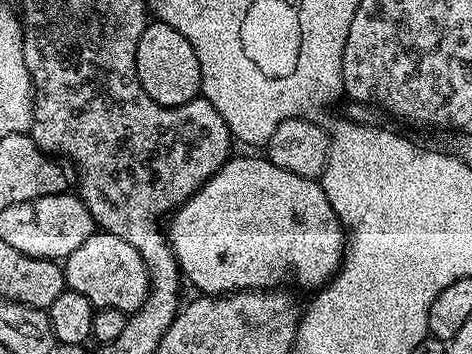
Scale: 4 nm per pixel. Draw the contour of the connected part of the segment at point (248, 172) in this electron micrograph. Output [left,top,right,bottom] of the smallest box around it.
[169,156,345,295]

